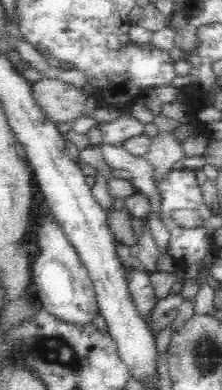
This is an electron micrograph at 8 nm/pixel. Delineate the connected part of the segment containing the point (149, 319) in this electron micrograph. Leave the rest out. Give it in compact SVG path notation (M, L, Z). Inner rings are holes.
M132 271L129 274L129 289L131 289L133 302L147 327L147 331L156 341L160 330L157 327L155 308L160 298L149 280L147 272Z

